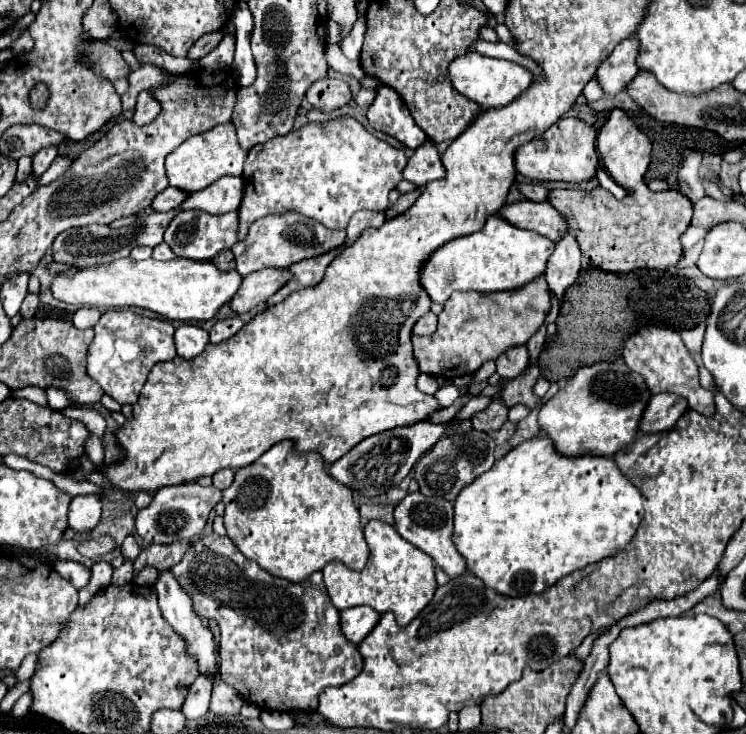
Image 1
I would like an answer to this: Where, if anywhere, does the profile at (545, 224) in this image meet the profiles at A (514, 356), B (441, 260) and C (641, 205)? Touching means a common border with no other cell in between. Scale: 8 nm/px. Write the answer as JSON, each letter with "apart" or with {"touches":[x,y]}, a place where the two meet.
{"A":"apart","B":{"touches":[526,229]},"C":{"touches":[560,213]}}

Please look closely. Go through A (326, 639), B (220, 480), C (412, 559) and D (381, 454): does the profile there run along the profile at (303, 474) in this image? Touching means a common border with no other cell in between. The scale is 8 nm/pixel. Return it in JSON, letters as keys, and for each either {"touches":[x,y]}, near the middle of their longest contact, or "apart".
{"A":{"touches":[265,569]},"B":{"touches":[231,482]},"C":{"touches":[347,565]},"D":{"touches":[339,481]}}

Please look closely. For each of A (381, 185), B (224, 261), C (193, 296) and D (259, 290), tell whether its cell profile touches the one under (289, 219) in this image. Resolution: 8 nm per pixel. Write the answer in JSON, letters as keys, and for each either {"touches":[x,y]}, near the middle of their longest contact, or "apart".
{"A":{"touches":[297,213]},"B":{"touches":[234,258]},"C":{"touches":[238,273]},"D":{"touches":[264,269]}}

